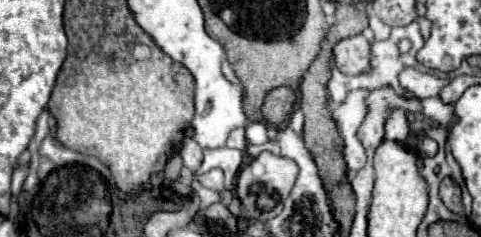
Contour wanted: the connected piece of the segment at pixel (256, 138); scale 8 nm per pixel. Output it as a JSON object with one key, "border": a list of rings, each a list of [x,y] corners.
{"border":[[[250,122],[246,126],[246,140],[252,144],[264,144],[268,140],[268,126],[264,122]]]}

